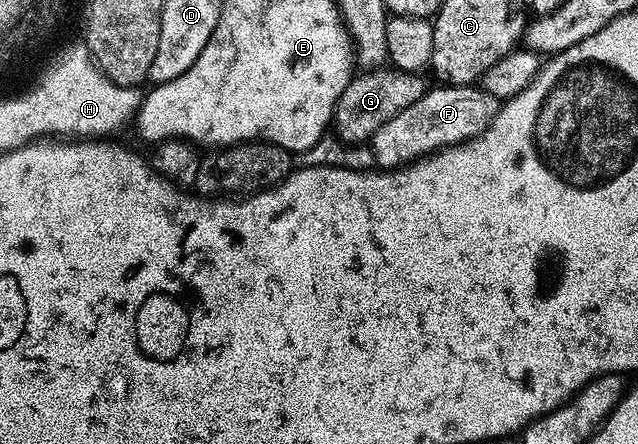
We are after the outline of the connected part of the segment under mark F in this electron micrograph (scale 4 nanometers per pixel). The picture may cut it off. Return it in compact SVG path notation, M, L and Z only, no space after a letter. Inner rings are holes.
M443 84L429 89L410 108L402 108L398 116L386 120L370 140L376 157L376 166L381 171L392 172L407 167L417 160L426 159L445 147L458 147L469 139L476 139L499 113L501 99L490 96L479 85L446 86Z

